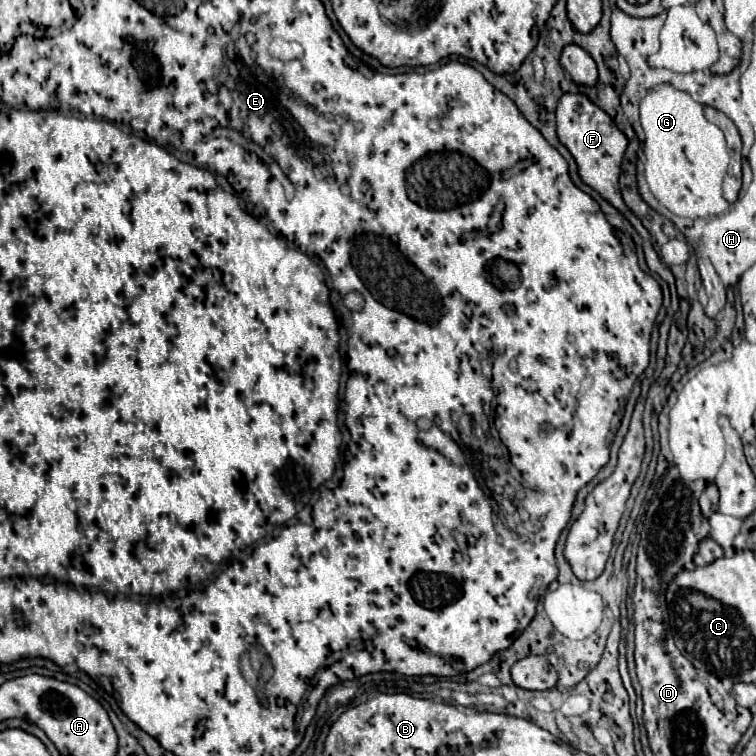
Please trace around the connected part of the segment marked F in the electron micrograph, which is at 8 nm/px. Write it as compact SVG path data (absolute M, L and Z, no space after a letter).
M564 93L564 97L560 97L558 107L556 107L556 123L558 123L558 139L562 145L566 145L566 149L572 153L572 157L578 163L578 173L582 177L582 181L586 185L590 185L594 191L598 191L606 201L610 201L632 225L634 229L640 233L640 237L644 239L644 255L646 255L646 263L648 267L658 273L668 285L670 291L676 295L676 285L674 285L674 275L672 271L660 261L658 253L652 247L652 239L650 233L644 229L644 225L640 223L640 219L626 207L620 189L618 189L618 177L620 177L620 163L624 157L624 151L628 147L628 139L626 135L614 125L612 117L602 111L596 103L592 103L584 93Z

